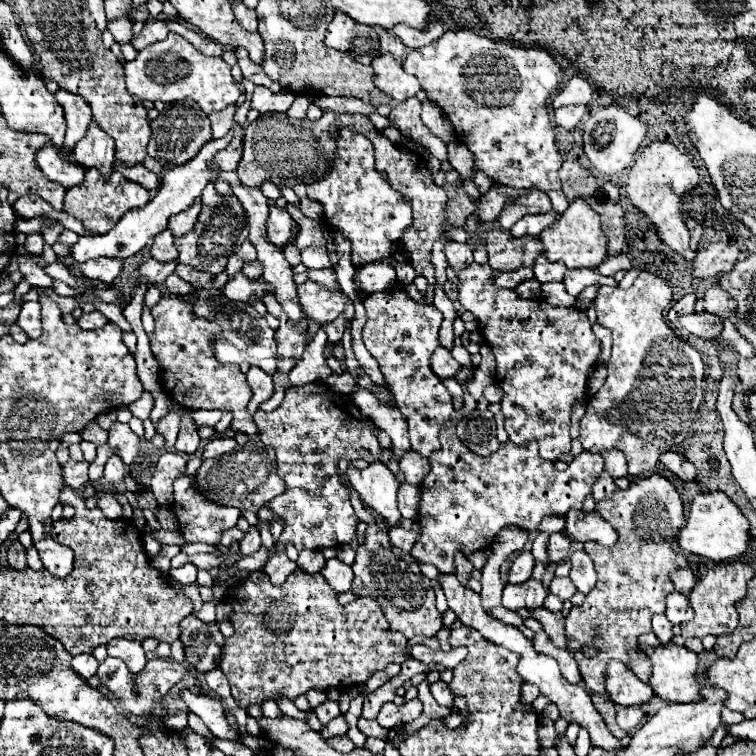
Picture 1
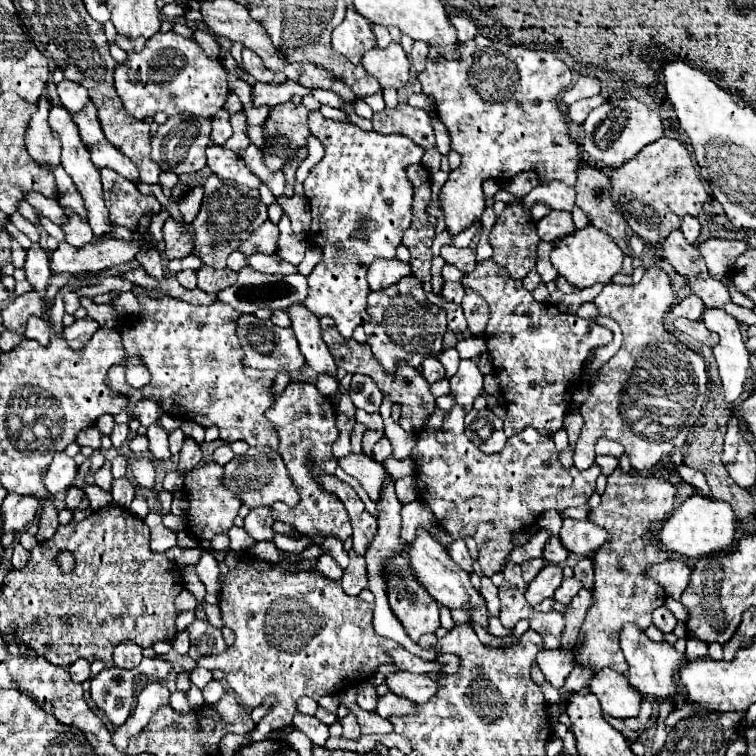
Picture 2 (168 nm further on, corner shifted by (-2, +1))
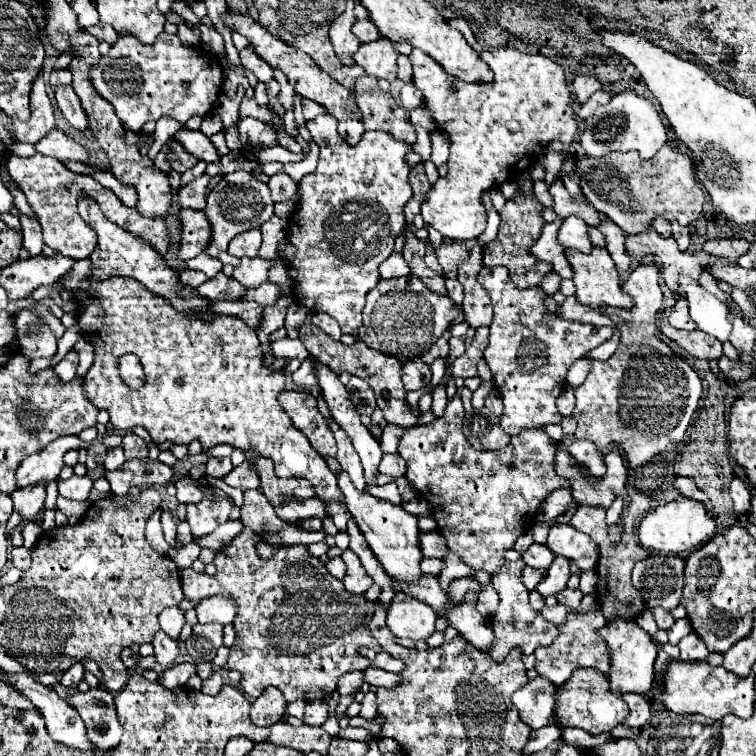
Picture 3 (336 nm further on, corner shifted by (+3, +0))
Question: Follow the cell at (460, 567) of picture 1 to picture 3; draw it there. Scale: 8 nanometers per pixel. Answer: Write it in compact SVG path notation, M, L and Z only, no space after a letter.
M423 533L421 551L425 557L437 557L437 559L445 559L451 553L445 539L439 533Z

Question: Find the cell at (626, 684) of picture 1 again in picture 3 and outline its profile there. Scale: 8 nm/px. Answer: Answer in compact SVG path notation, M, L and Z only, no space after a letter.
M577 669L573 677L557 689L557 711L555 717L563 727L581 727L593 735L611 731L615 725L623 723L629 715L627 703L609 691L609 679L595 669Z

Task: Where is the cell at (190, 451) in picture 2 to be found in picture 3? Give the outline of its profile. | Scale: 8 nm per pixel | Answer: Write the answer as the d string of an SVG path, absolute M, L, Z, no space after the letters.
M189 473L179 477L173 485L177 489L177 501L181 501L181 503L199 503L203 497L201 489L197 487L197 479Z

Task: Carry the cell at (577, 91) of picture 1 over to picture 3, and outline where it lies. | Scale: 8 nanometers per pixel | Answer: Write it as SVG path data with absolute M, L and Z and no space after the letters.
M579 75L573 81L573 93L577 97L579 103L585 103L595 91L601 89L601 83L595 77L587 77L587 75Z

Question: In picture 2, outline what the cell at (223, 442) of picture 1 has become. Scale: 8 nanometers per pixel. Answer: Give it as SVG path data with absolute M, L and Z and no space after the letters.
M222 444L220 448L214 450L214 462L220 464L220 466L226 466L226 462L230 462L234 458L234 452L228 444Z

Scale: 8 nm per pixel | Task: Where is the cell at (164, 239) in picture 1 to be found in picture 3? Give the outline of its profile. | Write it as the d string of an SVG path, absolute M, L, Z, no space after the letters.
M181 209L179 225L181 225L181 241L177 247L177 257L187 261L205 249L205 243L209 241L209 221L205 219L203 211Z

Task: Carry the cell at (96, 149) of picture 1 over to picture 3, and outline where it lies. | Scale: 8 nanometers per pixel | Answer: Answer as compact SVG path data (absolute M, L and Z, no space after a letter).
M57 87L55 89L55 101L63 113L63 117L75 127L75 129L85 129L87 127L87 115L81 107L81 101L73 87Z

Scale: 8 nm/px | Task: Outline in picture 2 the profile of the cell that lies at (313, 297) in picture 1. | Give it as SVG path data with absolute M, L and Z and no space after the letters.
M320 110L310 112L308 126L310 132L324 144L326 154L322 162L304 180L304 194L312 208L310 238L312 244L322 250L322 260L314 266L312 274L308 276L310 292L304 300L304 306L318 318L332 316L336 322L336 330L344 338L352 338L354 328L368 322L366 298L370 294L370 288L366 282L366 272L370 264L374 262L374 258L386 258L386 260L394 258L396 248L402 242L402 234L410 226L412 220L410 206L412 206L414 186L406 178L406 168L410 164L420 164L424 150L402 134L378 134L374 130L364 132L354 124L328 120L320 114Z

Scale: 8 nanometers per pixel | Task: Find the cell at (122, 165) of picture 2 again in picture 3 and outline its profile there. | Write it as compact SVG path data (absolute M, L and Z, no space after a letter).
M61 129L49 131L49 135L45 135L45 139L41 139L41 143L35 145L35 149L37 153L55 157L59 161L83 161L83 163L89 161L89 151Z

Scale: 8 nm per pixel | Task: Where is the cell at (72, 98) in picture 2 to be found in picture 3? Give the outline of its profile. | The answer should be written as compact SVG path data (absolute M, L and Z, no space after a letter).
M61 69L61 71L53 71L51 73L51 87L65 87L65 85L71 85L71 75L67 69Z

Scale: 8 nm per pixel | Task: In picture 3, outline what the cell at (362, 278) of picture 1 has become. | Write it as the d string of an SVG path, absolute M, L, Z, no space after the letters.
M391 253L389 259L385 259L379 265L379 273L381 273L381 279L393 279L393 277L409 275L409 265L405 263L401 253Z

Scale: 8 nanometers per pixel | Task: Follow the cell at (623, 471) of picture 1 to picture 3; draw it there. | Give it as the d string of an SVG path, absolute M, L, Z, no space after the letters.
M577 439L571 447L569 447L569 453L579 461L583 463L593 475L601 477L605 475L605 461L603 461L603 453L599 451L599 447L593 443L593 441L585 441L585 439Z

